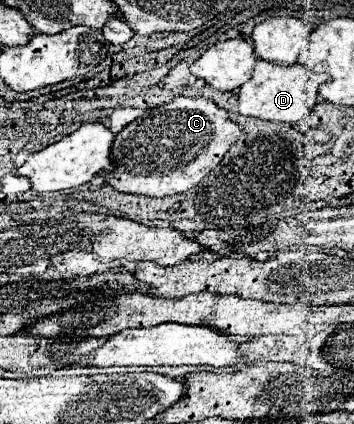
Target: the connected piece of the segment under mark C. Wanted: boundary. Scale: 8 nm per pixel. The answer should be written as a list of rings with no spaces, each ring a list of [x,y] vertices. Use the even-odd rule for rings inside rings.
[[[174,97],[168,105],[144,111],[114,137],[110,153],[112,171],[104,175],[104,183],[120,193],[144,197],[186,193],[222,161],[238,135],[240,127],[214,101],[204,97]]]

